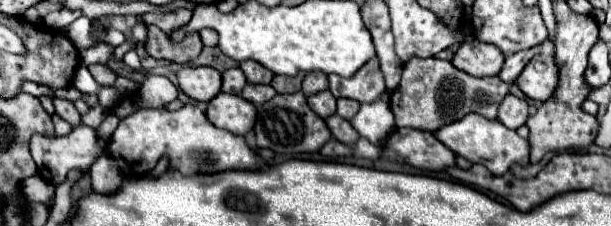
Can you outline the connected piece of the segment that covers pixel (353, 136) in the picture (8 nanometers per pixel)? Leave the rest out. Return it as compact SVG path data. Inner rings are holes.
M338 114L328 116L328 118L326 118L326 126L330 128L330 132L332 132L332 136L334 136L336 140L340 140L340 142L344 142L344 144L348 144L348 146L354 146L356 140L360 138L358 132L352 128L352 124L350 124L348 120L344 120L342 116L338 116Z

